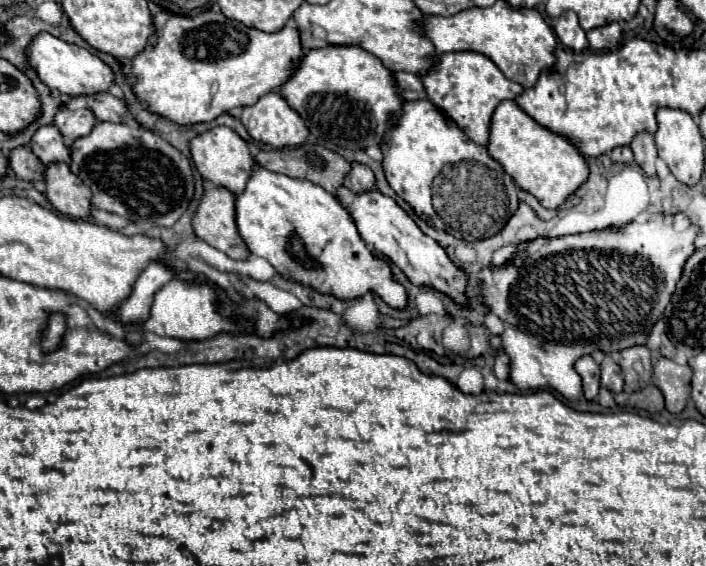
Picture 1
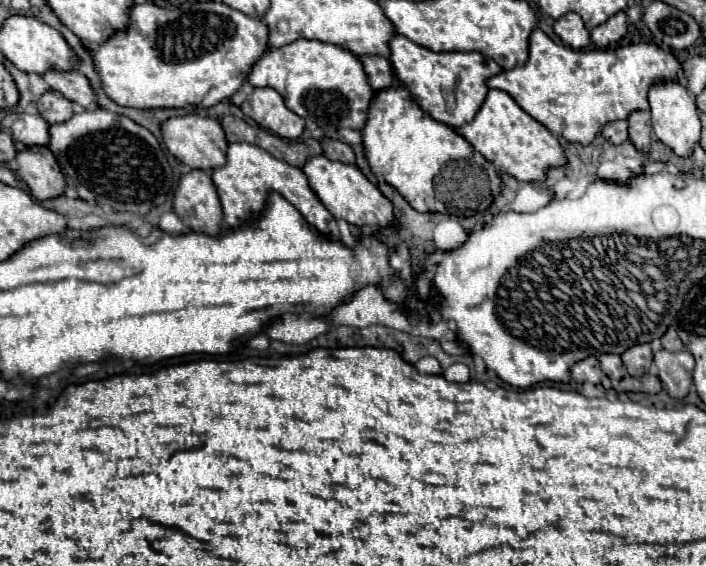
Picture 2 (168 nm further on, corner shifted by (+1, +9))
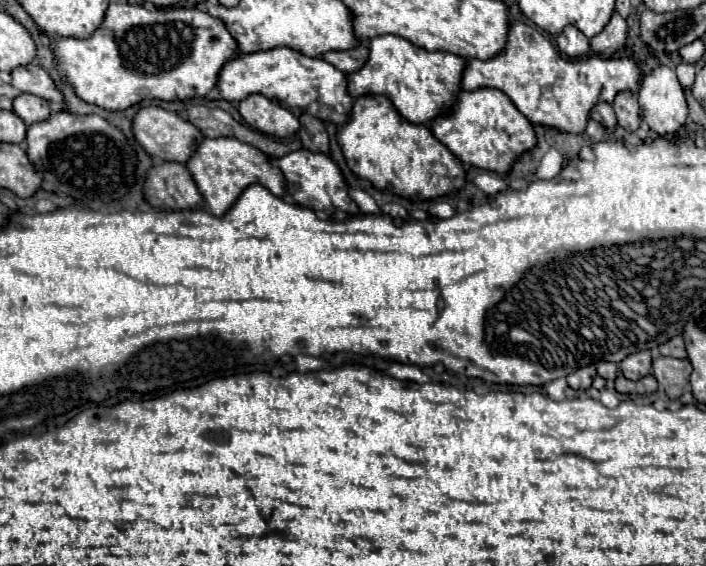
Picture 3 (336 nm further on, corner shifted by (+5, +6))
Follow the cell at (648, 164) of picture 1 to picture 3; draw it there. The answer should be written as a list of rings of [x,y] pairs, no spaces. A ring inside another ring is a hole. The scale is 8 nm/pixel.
[[[619,91],[613,101],[613,109],[617,115],[617,123],[627,131],[637,131],[641,123],[641,107],[637,103],[637,93]]]

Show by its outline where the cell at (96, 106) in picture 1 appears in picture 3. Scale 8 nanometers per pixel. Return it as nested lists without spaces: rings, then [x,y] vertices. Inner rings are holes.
[[[33,61],[25,67],[21,65],[19,69],[11,71],[11,87],[19,89],[21,93],[31,93],[31,95],[43,97],[49,103],[59,103],[63,99],[61,93],[55,89],[55,83],[49,77],[49,73]]]

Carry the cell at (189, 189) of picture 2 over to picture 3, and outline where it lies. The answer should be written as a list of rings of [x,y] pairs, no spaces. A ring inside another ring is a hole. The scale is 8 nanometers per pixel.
[[[183,163],[153,165],[143,183],[143,195],[151,207],[159,209],[199,209],[203,197]]]

